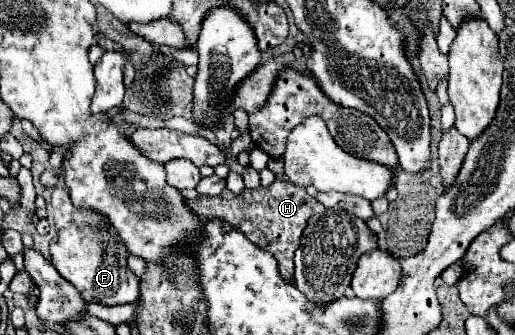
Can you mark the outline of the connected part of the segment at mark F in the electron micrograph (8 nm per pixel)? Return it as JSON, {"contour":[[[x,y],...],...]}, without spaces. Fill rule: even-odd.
{"contour":[[[53,189],[53,217],[57,237],[51,241],[51,263],[63,279],[79,289],[85,301],[103,305],[133,303],[139,299],[139,281],[127,267],[127,249],[99,213],[83,213],[73,207],[65,189]]]}

